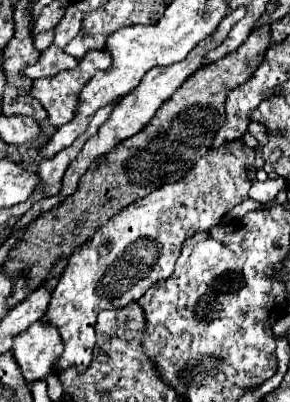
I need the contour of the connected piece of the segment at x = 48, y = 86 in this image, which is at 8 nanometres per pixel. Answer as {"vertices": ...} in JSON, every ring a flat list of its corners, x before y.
{"vertices":[[87,52,87,56,83,56,73,70,63,70,63,72,59,72,59,74,53,76,53,78,33,80,31,96,35,96,35,100,39,100,41,106,47,110,47,120,49,120,49,124,53,124,55,128,57,128,57,126,63,126,63,124,67,124,67,122,71,120,71,116,75,114,77,96,79,96,81,88,91,80,91,76,93,76,97,70,107,70,109,66,111,66,111,56,109,56,107,52]]}

